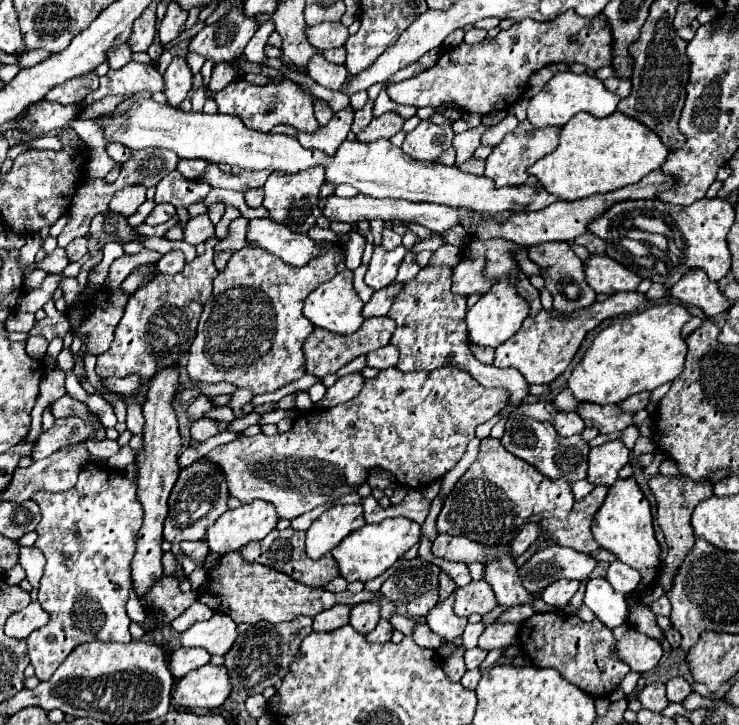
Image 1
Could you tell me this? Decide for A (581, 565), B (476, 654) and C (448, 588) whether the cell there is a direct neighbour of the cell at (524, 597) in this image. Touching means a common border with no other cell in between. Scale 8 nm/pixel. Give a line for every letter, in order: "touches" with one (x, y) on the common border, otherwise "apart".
A: touches (523, 584)
B: apart
C: apart

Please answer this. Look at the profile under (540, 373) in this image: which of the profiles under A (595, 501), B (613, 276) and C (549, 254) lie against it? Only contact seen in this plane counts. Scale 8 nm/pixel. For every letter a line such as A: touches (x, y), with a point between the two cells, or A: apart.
A: apart
B: touches (622, 291)
C: touches (573, 311)

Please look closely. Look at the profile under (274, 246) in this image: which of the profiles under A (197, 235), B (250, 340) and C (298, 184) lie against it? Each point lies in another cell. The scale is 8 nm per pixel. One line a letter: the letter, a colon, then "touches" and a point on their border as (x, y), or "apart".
A: apart
B: touches (282, 259)
C: touches (287, 226)

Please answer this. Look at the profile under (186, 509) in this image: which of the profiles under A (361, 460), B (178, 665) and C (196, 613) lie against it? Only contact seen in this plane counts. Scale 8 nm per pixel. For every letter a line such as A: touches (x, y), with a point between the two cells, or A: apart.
A: touches (222, 471)
B: apart
C: apart

